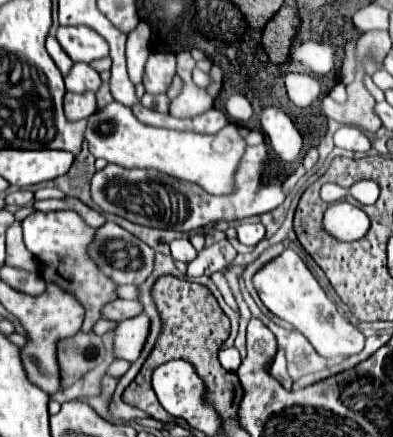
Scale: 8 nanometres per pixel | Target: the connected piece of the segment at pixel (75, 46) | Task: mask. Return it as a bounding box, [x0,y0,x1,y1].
[56,26,108,62]

